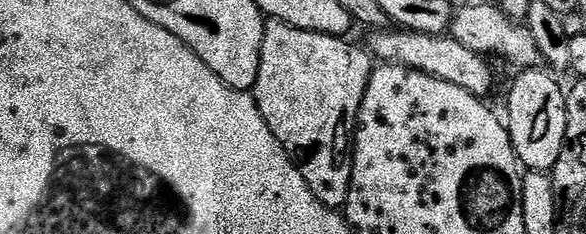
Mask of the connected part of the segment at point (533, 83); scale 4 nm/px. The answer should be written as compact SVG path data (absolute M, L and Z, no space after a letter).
M525 68L513 82L509 90L509 118L507 117L507 129L511 136L511 144L519 156L522 167L526 171L543 170L552 172L559 160L559 152L563 152L563 144L567 136L567 90L561 87L554 75L545 68Z

